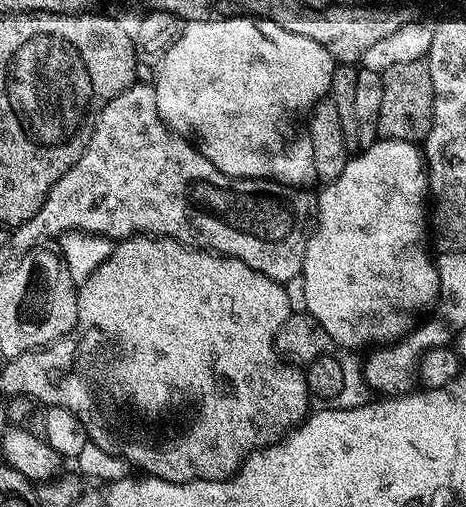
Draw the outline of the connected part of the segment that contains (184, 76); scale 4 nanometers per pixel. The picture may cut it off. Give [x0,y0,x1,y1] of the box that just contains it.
[152,17,335,187]

